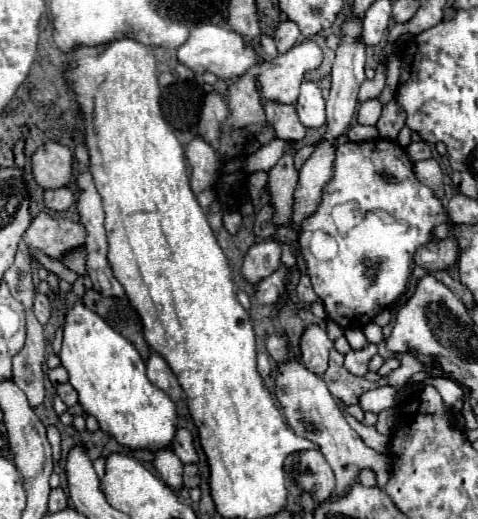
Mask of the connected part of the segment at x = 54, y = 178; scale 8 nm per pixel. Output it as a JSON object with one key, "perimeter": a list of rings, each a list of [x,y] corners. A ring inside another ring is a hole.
{"perimeter":[[[48,142],[32,154],[32,176],[42,190],[64,188],[72,180],[72,172],[74,156],[66,146]]]}

